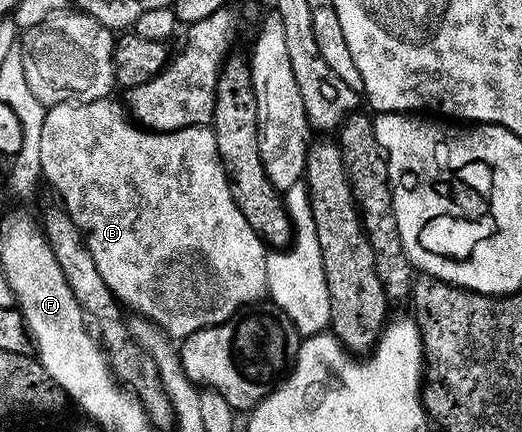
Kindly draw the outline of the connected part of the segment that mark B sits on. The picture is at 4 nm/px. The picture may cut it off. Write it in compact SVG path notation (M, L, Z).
M114 97L98 98L95 102L62 102L50 107L42 125L41 168L45 182L59 193L58 201L69 212L73 224L83 234L89 252L93 252L93 261L97 263L97 272L124 307L135 309L136 315L148 318L172 340L188 338L193 332L210 326L219 326L234 318L240 310L260 301L267 294L267 255L268 247L257 231L249 228L249 220L237 208L231 191L231 181L223 167L221 156L217 152L217 140L214 129L206 126L190 126L184 130L156 132L136 124L129 117L129 111L122 101L114 102Z

